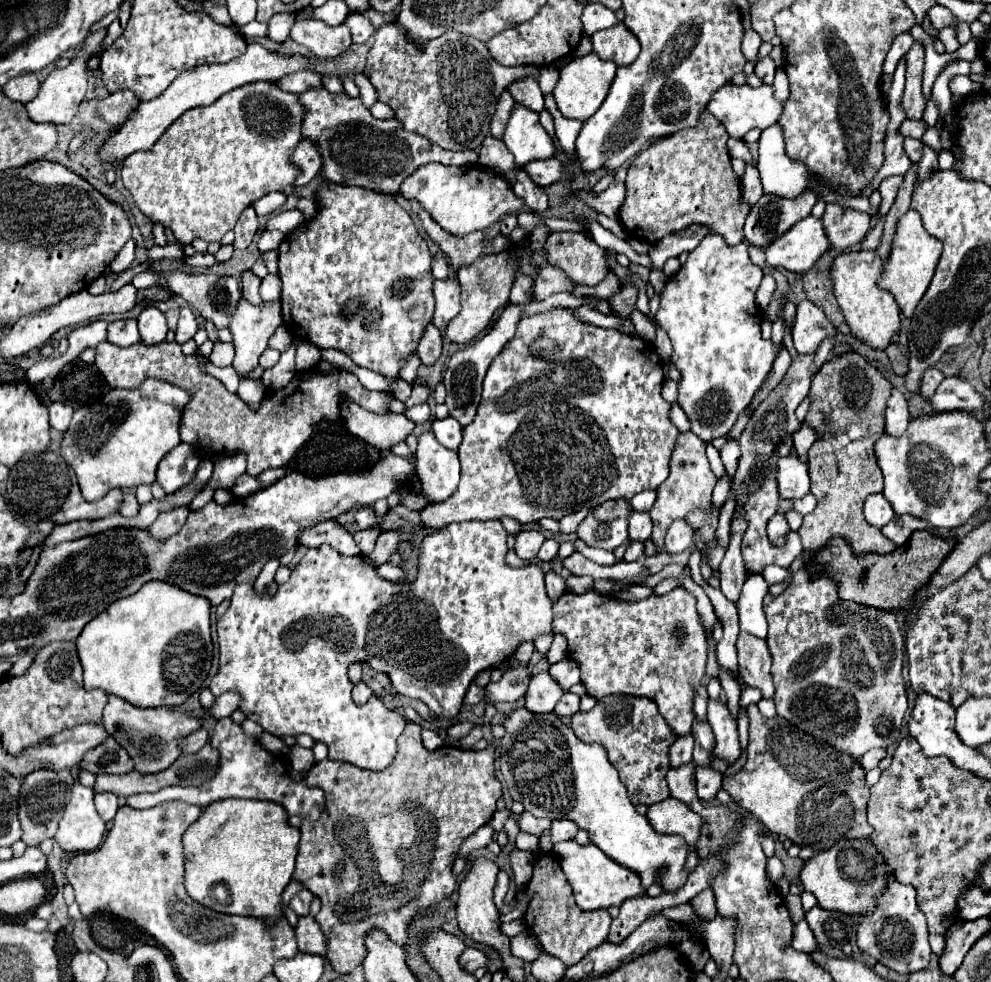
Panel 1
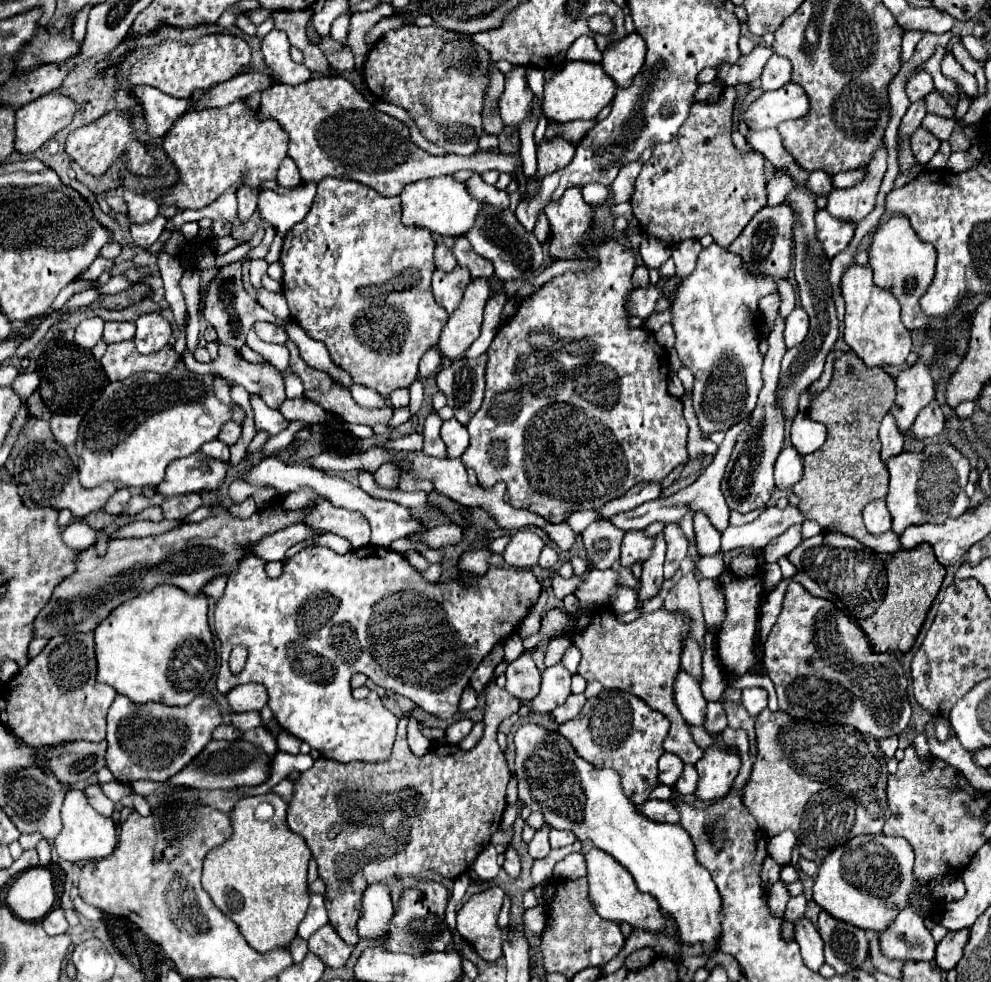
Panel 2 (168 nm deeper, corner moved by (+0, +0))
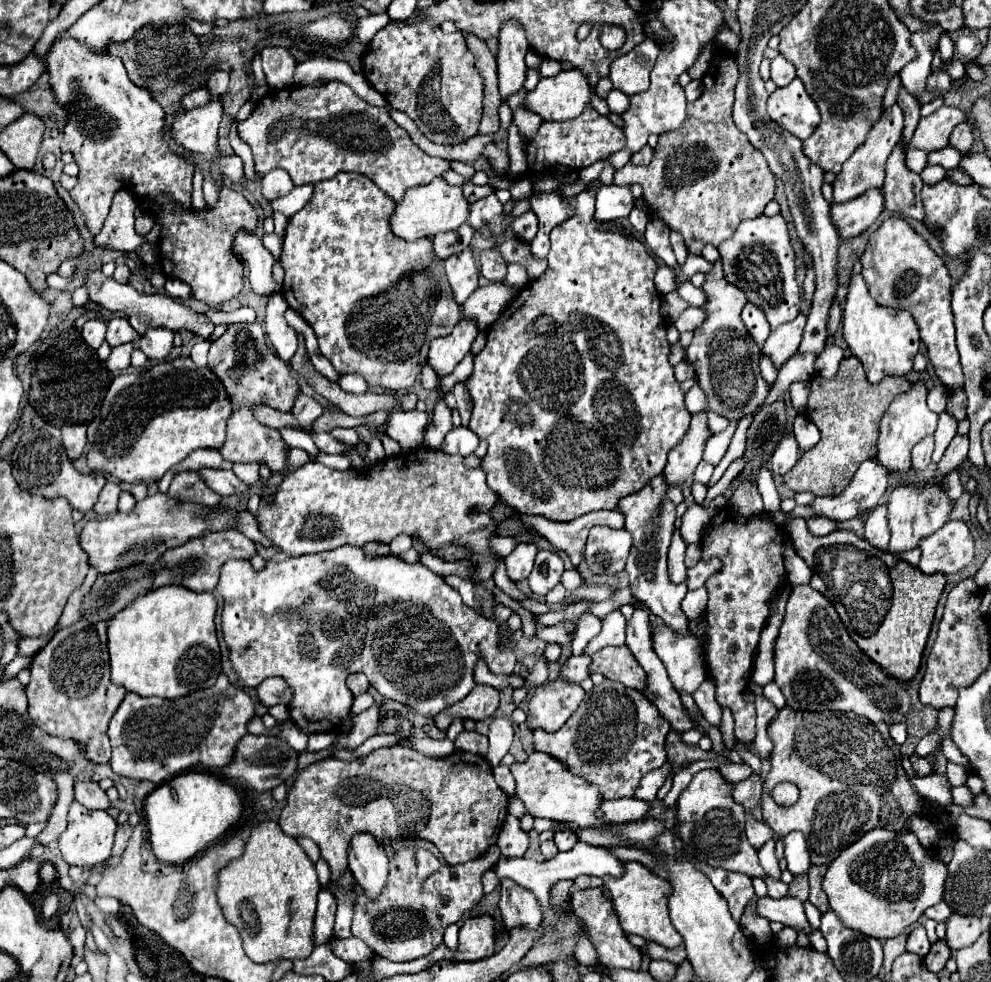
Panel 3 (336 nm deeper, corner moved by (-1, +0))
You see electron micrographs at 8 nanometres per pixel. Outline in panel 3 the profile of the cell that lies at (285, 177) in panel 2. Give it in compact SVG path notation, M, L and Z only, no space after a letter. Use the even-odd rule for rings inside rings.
M273 170L261 178L261 186L263 186L263 196L267 200L275 200L279 196L285 196L293 188L293 180L289 178L287 172Z

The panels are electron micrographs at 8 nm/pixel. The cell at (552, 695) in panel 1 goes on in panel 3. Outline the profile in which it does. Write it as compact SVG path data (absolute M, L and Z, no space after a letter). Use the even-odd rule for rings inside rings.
M571 656L569 664L565 668L565 678L571 684L579 684L581 680L585 680L589 676L589 664L591 664L591 656Z

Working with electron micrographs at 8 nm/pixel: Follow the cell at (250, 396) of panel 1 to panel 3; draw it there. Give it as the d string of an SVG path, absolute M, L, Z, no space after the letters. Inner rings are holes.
M335 428L330 434L338 441L349 445L356 446L360 442L360 436L353 428Z

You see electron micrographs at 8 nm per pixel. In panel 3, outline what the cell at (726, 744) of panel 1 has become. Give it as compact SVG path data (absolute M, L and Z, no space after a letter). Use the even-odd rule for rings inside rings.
M703 770L695 774L677 800L677 838L701 864L743 872L751 878L763 876L765 872L759 864L757 850L749 846L745 836L745 810L741 804L735 804L731 792L733 786L727 784L717 770Z

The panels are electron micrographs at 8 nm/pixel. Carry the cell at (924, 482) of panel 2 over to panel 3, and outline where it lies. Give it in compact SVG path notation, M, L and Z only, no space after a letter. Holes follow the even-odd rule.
M941 484L929 486L929 488L915 488L915 486L899 486L889 494L889 504L887 504L887 520L889 520L889 530L891 530L891 542L889 542L889 552L891 554L901 554L907 550L913 550L919 546L919 540L925 536L937 532L947 520L953 510L953 502L949 502L947 494L943 492Z

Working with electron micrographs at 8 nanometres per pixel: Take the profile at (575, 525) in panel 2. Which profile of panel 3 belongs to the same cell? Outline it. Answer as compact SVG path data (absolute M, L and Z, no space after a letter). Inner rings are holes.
M655 476L641 492L627 496L619 504L625 514L625 530L631 532L633 542L627 558L627 574L629 588L637 602L647 606L655 616L659 616L665 624L669 624L677 632L687 632L689 622L681 612L681 600L687 594L687 584L671 584L667 578L667 550L671 546L671 536L675 532L675 504L667 498L665 476Z

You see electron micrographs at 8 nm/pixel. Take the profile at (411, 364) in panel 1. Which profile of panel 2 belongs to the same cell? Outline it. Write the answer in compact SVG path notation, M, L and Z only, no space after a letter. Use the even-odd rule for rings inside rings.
M414 380L408 390L410 390L410 406L408 408L412 414L416 414L420 410L420 404L422 404L422 382Z

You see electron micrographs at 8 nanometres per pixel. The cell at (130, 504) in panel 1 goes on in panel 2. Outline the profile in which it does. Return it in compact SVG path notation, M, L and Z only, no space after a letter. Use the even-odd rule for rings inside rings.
M118 488L118 490L114 492L114 496L108 500L108 504L104 506L104 510L106 510L108 514L122 514L124 508L128 506L130 496L132 496L132 494L128 492L128 488Z

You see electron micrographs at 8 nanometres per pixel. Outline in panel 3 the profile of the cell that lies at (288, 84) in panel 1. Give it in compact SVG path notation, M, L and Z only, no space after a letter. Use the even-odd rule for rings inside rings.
M201 88L201 90L193 90L193 92L185 94L183 100L181 100L181 106L183 106L185 110L191 110L191 108L203 106L203 104L207 104L207 102L209 102L209 92L207 92L207 88Z

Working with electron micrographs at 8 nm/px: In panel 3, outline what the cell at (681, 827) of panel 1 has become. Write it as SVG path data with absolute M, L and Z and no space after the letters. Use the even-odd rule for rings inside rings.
M621 798L621 800L605 800L601 802L601 816L603 820L609 820L609 824L617 822L635 822L643 818L649 810L649 804L635 798Z

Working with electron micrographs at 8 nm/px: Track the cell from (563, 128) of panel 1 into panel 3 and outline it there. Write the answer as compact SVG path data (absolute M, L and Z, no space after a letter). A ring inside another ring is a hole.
M583 192L575 198L565 198L565 202L575 210L575 216L555 226L551 232L551 252L547 256L549 268L545 274L527 284L527 288L515 298L515 302L499 316L499 320L487 332L485 348L475 356L475 366L471 376L465 380L465 386L475 402L469 428L489 442L489 450L483 458L481 468L487 474L487 484L495 490L503 502L515 508L521 514L543 516L553 522L569 522L577 516L589 514L593 510L615 510L619 500L641 490L649 484L651 478L663 472L665 460L671 448L677 446L681 436L689 430L691 414L683 404L683 390L673 378L673 368L667 360L669 342L667 342L667 324L661 316L661 294L655 290L653 276L657 270L657 260L647 252L645 244L639 240L625 238L623 234L611 230L603 232L595 220L595 192Z

